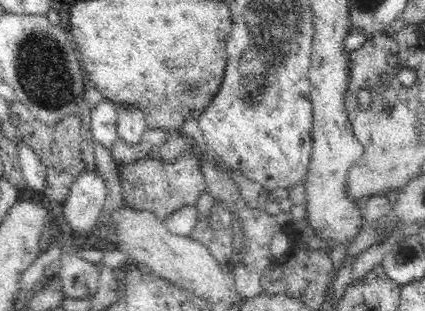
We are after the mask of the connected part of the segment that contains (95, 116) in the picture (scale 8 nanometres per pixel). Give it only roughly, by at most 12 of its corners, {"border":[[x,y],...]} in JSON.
{"border":[[102,100],[91,109],[93,140],[112,148],[118,139],[117,104]]}

